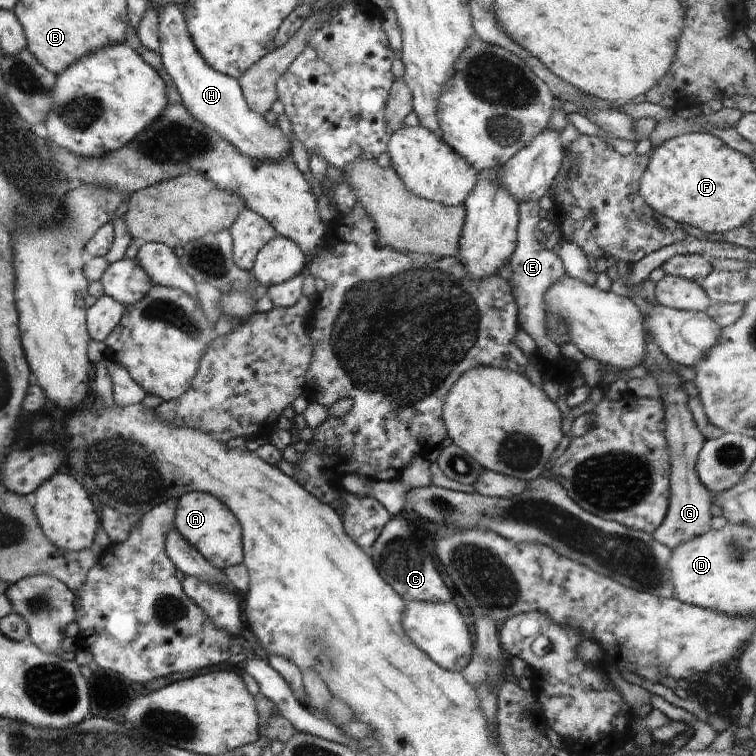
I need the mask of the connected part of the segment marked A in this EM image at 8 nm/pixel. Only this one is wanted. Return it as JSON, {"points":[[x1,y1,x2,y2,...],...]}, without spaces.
{"points":[[190,492,177,500,175,530,215,568,227,569,243,562,241,527,230,510,210,494]]}

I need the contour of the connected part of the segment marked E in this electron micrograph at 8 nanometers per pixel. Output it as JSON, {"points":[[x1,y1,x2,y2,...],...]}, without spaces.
{"points":[[523,201,519,204,520,223,517,229,516,249,510,258,512,269,512,290,517,307,518,325,534,339,537,354,550,364,558,365,562,356,560,348,554,345,545,334,545,295,546,292,565,276,565,269,560,258,553,250,546,248,538,241,537,227,541,222,538,201]]}

